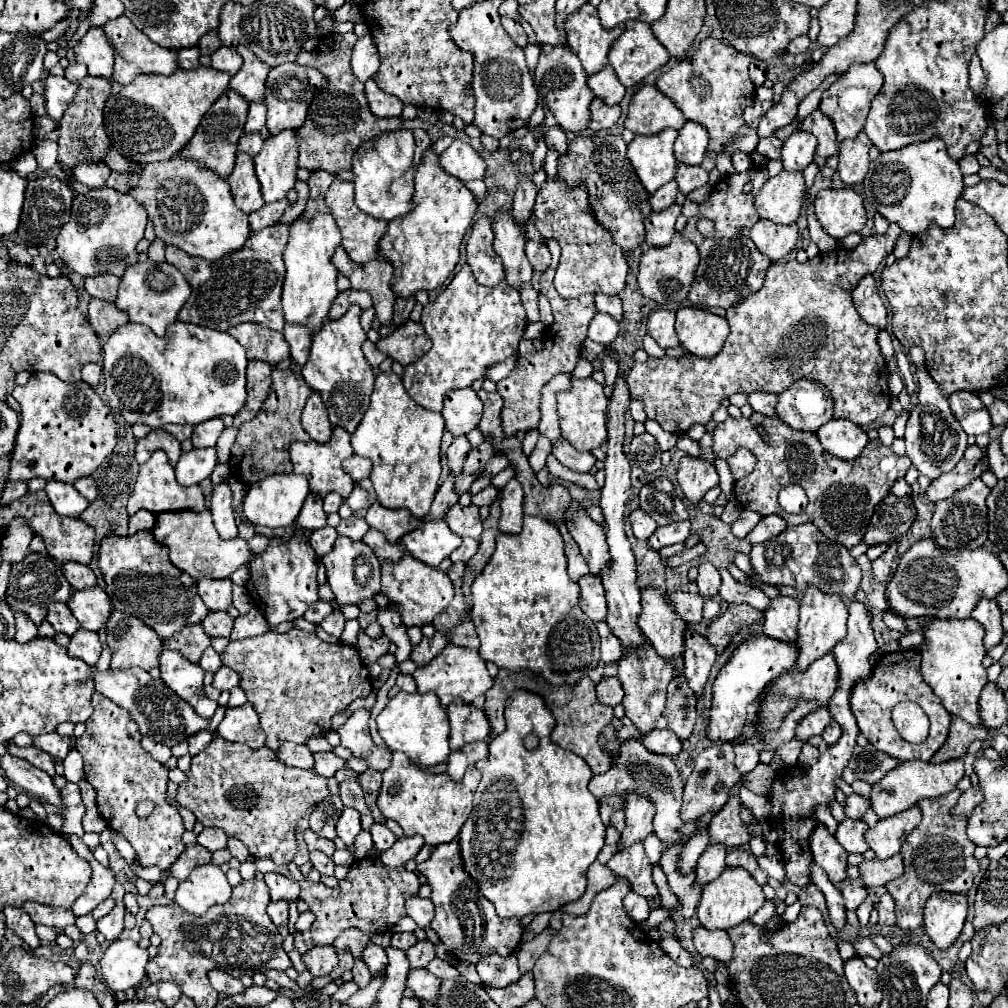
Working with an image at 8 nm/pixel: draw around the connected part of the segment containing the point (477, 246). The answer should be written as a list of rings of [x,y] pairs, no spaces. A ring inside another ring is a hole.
[[[480,217],[474,221],[470,239],[466,243],[466,263],[470,265],[476,281],[486,287],[494,287],[504,279],[504,269],[500,257],[492,249],[494,229],[490,217]]]

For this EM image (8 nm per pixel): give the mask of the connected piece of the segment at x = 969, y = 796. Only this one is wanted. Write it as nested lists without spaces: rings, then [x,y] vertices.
[[[980,785],[978,787],[970,787],[968,791],[964,791],[962,795],[960,795],[960,799],[958,799],[958,803],[956,803],[956,807],[952,809],[952,813],[954,815],[968,815],[980,801],[982,801],[982,789],[980,789]]]

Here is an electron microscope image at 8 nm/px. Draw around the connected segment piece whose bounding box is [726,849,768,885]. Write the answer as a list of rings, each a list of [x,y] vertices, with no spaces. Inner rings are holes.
[[[730,849],[728,855],[726,855],[726,865],[746,869],[746,871],[748,871],[760,885],[764,885],[766,879],[768,879],[766,871],[762,871],[762,869],[758,867],[756,857],[752,857],[752,853],[746,853],[744,849]]]

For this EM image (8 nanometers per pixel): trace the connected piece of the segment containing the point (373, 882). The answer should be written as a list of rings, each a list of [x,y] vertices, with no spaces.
[[[254,857],[256,869],[260,873],[280,873],[286,877],[294,878],[300,885],[300,899],[308,905],[308,909],[314,913],[314,923],[312,923],[312,941],[314,945],[332,945],[332,941],[338,937],[338,933],[342,929],[348,927],[358,927],[362,931],[372,931],[372,933],[384,933],[388,931],[402,915],[404,915],[404,901],[412,895],[418,893],[420,881],[416,877],[416,873],[406,871],[404,867],[398,869],[388,869],[386,865],[382,865],[380,859],[358,859],[350,871],[348,877],[340,881],[338,887],[330,889],[324,883],[316,883],[310,885],[293,862],[286,865],[276,865],[270,857]]]

